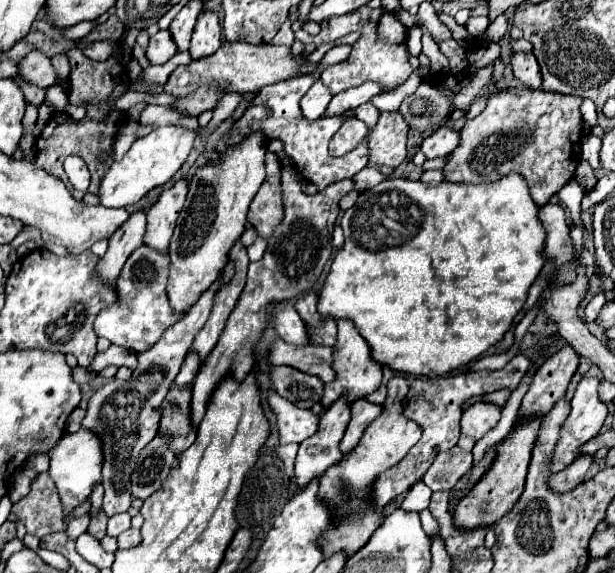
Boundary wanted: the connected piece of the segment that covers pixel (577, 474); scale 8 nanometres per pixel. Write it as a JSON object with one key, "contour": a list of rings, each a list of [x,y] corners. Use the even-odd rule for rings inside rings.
{"contour":[[[582,455],[576,463],[572,463],[572,467],[566,467],[564,471],[560,471],[556,475],[550,475],[548,487],[558,495],[572,491],[574,487],[578,487],[580,483],[586,481],[586,471],[588,471],[590,463],[592,463],[592,457]]]}

